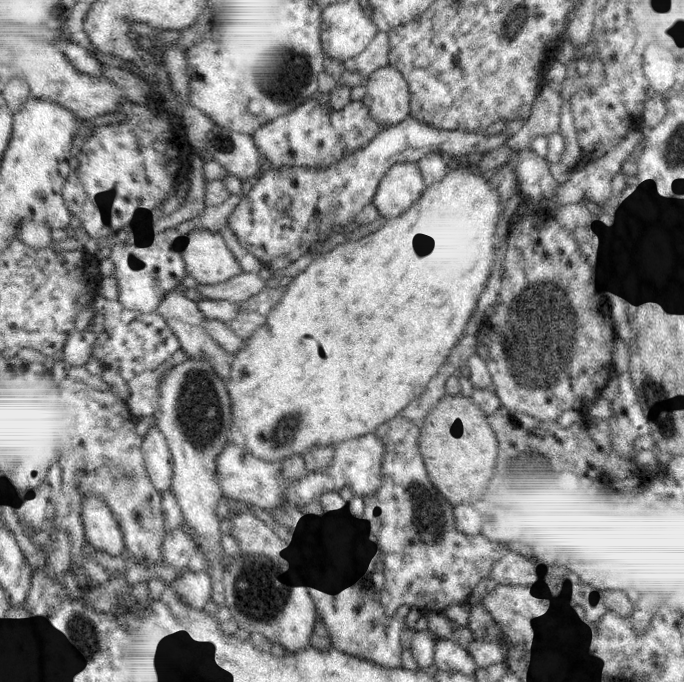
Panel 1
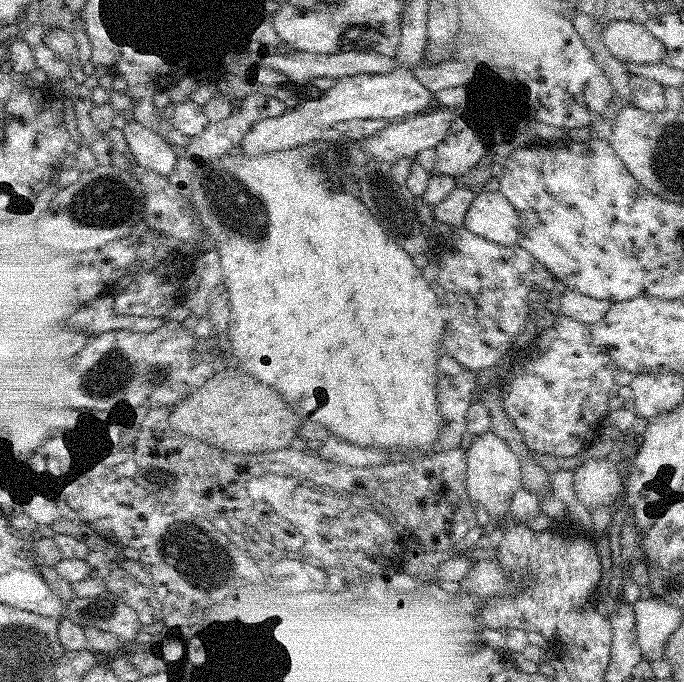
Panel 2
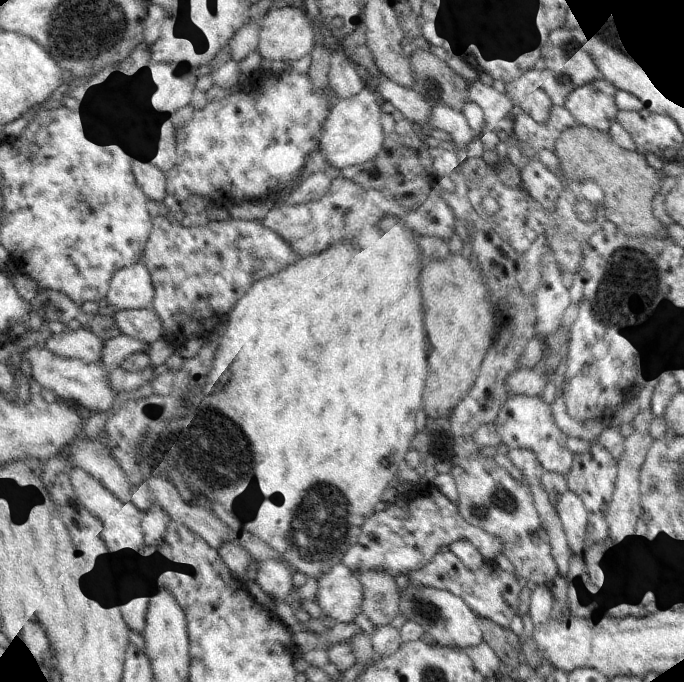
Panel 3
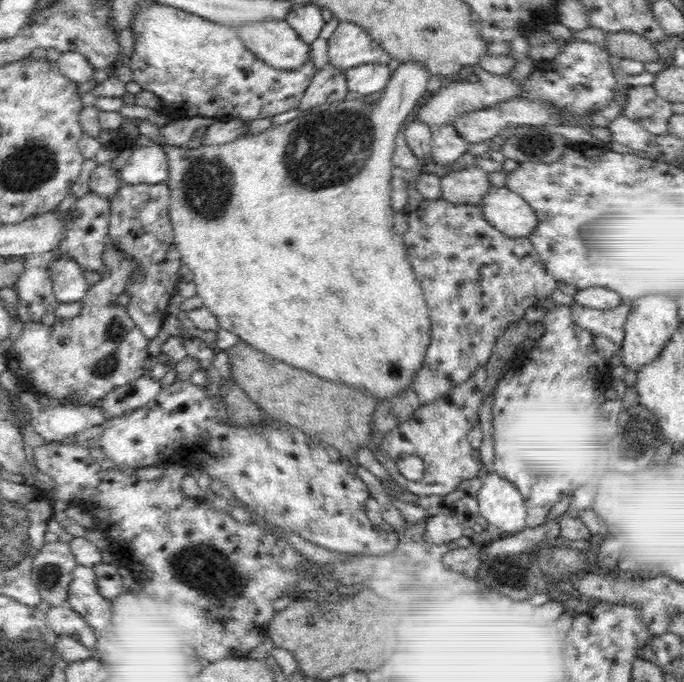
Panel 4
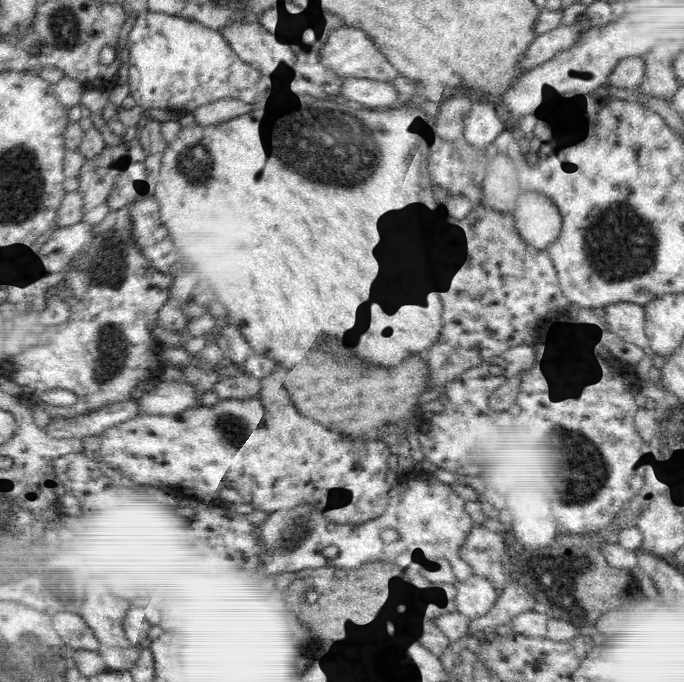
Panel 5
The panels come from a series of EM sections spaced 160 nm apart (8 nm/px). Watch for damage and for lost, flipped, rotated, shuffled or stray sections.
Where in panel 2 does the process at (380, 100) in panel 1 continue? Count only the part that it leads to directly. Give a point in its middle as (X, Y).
(597, 482)

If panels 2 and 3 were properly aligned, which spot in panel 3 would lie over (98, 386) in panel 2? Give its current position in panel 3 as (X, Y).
(508, 492)

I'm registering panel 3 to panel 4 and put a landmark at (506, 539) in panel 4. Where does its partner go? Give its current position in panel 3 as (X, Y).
(387, 94)

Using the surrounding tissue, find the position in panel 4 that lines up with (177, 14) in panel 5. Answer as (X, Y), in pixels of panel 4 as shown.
(213, 21)

